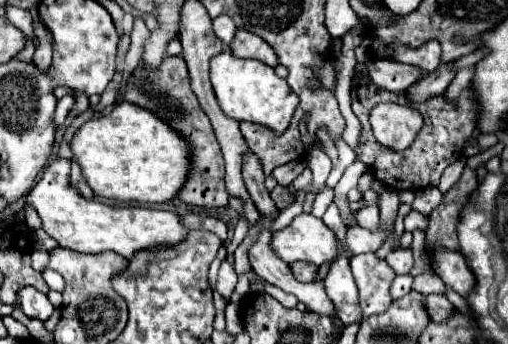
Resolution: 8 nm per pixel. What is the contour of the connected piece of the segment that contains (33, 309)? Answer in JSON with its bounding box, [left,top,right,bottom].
[18,287,54,321]

